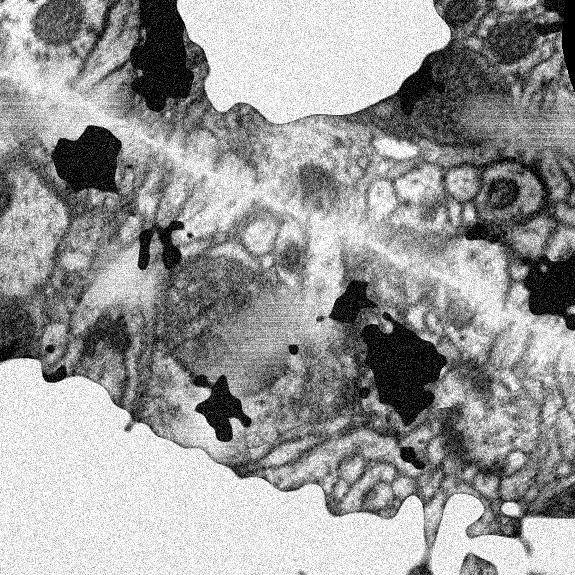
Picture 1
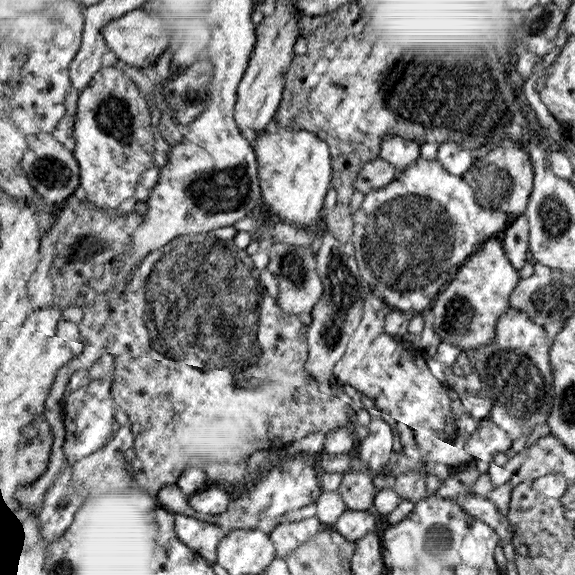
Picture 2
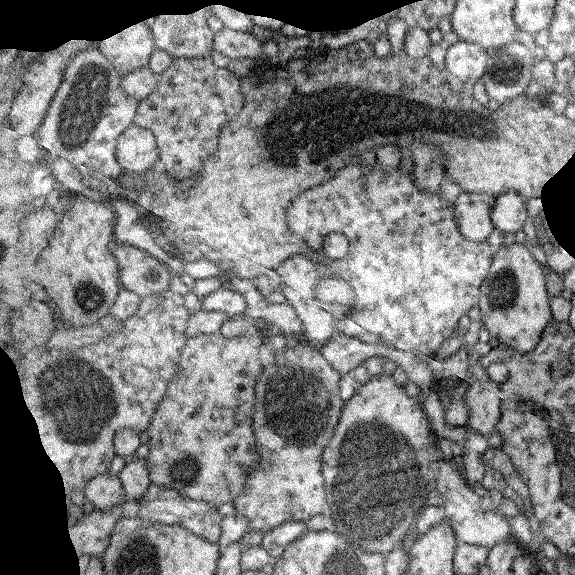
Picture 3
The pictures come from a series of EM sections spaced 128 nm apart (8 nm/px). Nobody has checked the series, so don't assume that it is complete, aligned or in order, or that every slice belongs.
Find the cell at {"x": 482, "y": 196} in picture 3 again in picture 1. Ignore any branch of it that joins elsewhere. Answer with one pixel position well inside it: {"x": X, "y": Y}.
{"x": 422, "y": 203}

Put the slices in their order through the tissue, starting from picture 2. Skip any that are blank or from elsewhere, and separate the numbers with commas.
2, 1, 3

